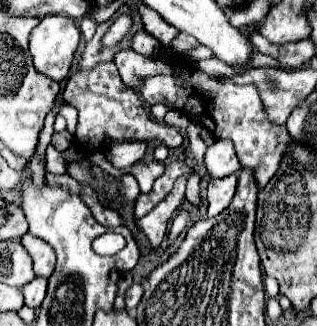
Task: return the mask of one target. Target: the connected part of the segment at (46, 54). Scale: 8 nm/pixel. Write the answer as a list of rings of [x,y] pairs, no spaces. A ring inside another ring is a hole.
[[[43,17],[41,23],[33,29],[29,43],[35,67],[55,81],[65,79],[73,63],[79,39],[81,31],[71,17]]]

